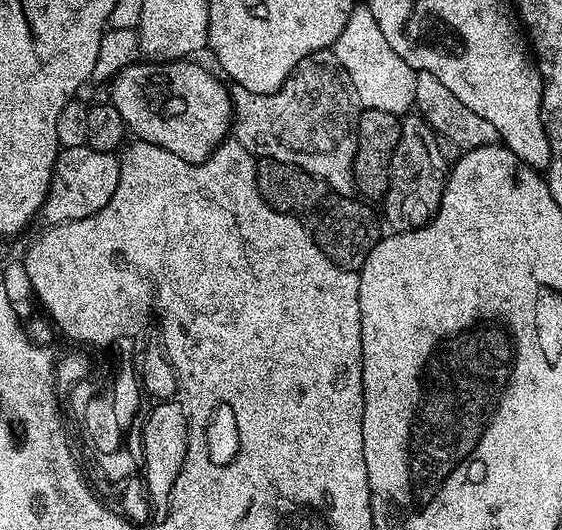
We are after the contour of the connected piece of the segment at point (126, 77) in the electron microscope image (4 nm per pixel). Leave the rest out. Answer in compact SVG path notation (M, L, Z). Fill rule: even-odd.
M196 59L144 64L148 65L131 63L110 81L110 103L118 107L125 130L135 140L154 143L178 155L182 161L205 161L220 148L232 128L229 86Z

